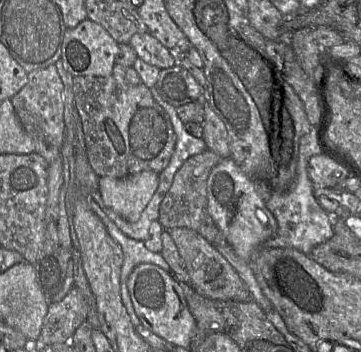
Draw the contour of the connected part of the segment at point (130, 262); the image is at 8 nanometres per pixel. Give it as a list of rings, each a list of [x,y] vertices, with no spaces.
[[[91,195],[88,196],[88,204],[92,211],[100,218],[112,239],[119,244],[122,249],[124,260],[120,275],[121,298],[132,324],[138,327],[141,325],[141,322],[135,313],[128,291],[128,278],[134,268],[139,264],[150,263],[159,266],[166,272],[171,272],[169,264],[165,261],[161,252],[151,252],[146,248],[143,241],[135,240],[125,235],[116,224],[108,218],[99,205],[92,199]]]

